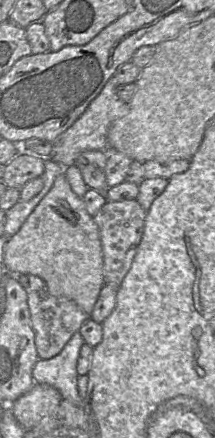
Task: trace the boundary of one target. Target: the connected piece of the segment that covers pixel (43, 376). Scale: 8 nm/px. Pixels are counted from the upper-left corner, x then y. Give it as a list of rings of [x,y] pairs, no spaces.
[[[76,332],[63,350],[55,357],[40,359],[32,370],[35,383],[46,384],[55,388],[63,400],[68,400],[83,408],[83,401],[78,391],[77,361],[80,349],[85,344],[80,332]]]

